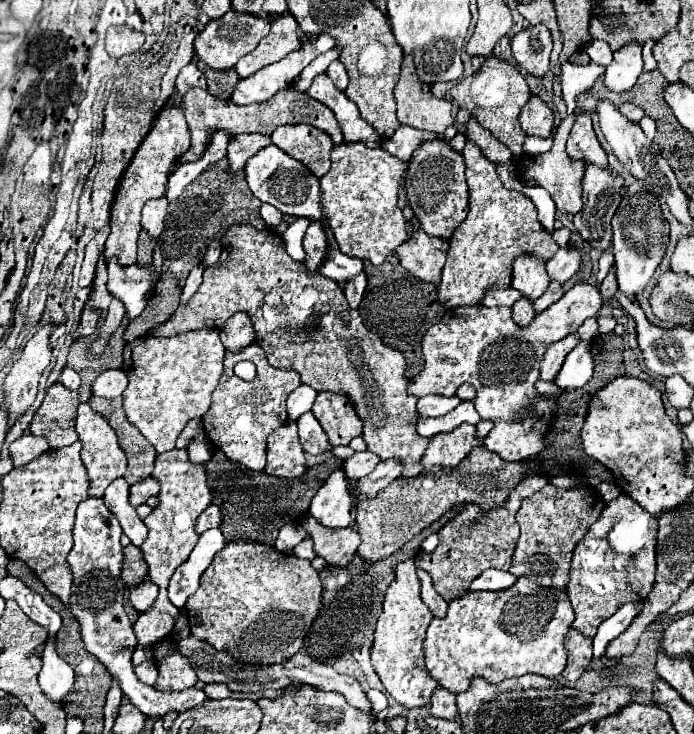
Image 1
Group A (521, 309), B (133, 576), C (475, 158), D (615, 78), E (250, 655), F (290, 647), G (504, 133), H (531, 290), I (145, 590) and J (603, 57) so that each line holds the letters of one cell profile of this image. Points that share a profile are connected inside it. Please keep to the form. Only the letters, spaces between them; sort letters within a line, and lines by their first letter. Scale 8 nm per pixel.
A
B
C
D
E F
G
H
I
J

